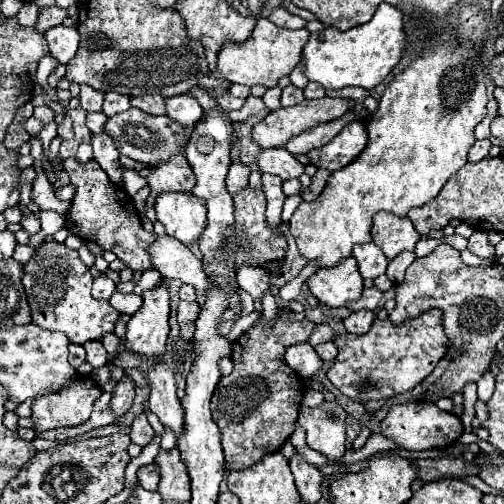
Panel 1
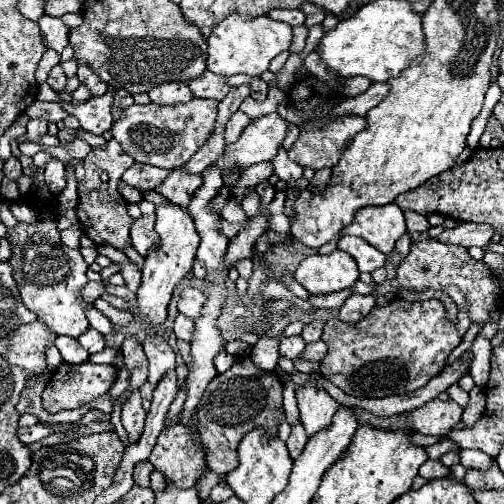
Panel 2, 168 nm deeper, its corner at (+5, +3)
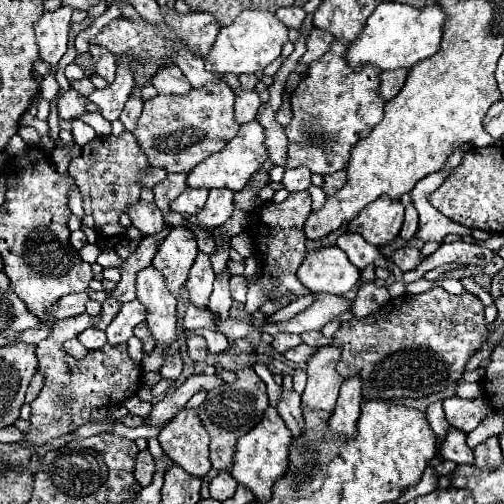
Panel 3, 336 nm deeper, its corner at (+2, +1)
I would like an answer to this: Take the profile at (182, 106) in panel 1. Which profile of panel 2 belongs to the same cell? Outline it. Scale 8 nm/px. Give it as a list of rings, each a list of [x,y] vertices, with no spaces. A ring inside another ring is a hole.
[[[167,82],[167,84],[155,86],[149,92],[149,96],[151,96],[151,102],[155,102],[159,106],[175,106],[175,104],[189,102],[193,98],[189,86],[183,82]]]

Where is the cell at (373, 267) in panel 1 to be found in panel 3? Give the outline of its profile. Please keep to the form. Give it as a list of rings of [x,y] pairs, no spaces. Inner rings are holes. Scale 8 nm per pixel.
[[[342,232],[342,234],[338,236],[336,246],[338,246],[342,252],[346,252],[348,260],[350,260],[356,268],[360,268],[360,270],[364,270],[364,268],[370,266],[370,264],[382,266],[382,268],[388,266],[388,260],[380,254],[380,250],[378,250],[374,244],[368,244],[360,234]]]

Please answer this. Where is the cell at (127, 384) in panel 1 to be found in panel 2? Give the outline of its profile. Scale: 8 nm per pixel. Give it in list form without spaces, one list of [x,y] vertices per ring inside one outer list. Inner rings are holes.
[[[131,336],[123,342],[121,354],[123,354],[123,360],[125,360],[125,368],[129,372],[143,372],[147,376],[147,358],[145,358],[143,346],[135,340],[135,336]]]

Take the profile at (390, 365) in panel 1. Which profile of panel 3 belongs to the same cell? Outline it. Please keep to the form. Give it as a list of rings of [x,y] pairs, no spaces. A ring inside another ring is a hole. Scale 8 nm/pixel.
[[[434,288],[434,290],[428,290],[428,292],[422,292],[422,294],[416,294],[416,298],[412,296],[400,296],[400,298],[394,298],[390,300],[386,306],[382,306],[382,310],[366,316],[366,318],[354,318],[350,322],[342,322],[342,326],[338,328],[336,336],[334,336],[334,342],[336,346],[342,348],[342,360],[338,362],[338,372],[348,378],[352,374],[360,374],[362,380],[364,380],[364,398],[372,398],[372,396],[378,396],[382,400],[396,400],[396,398],[422,398],[422,396],[428,396],[428,394],[434,394],[434,392],[440,392],[444,388],[448,388],[450,384],[456,384],[462,374],[464,374],[464,368],[466,368],[466,362],[470,360],[470,356],[486,342],[488,338],[488,328],[486,328],[486,320],[484,320],[484,304],[478,300],[478,296],[470,294],[468,290],[464,290],[460,296],[454,296],[454,294],[448,294],[446,290],[442,288]]]

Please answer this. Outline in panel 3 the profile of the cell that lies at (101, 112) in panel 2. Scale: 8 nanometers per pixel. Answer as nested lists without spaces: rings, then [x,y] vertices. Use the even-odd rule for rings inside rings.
[[[124,58],[118,62],[118,70],[116,70],[116,80],[114,84],[108,84],[98,92],[92,92],[88,98],[90,102],[100,106],[100,114],[114,122],[118,120],[122,106],[126,104],[130,92],[134,88],[134,68],[132,68],[132,60]]]

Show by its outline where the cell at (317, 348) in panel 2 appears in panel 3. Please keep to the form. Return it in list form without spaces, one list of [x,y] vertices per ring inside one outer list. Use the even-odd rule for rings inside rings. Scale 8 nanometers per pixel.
[[[300,344],[300,346],[296,346],[294,350],[288,350],[288,352],[284,354],[284,358],[290,360],[290,362],[300,364],[300,362],[308,362],[310,356],[312,356],[312,352],[314,352],[314,348],[310,348],[310,346],[306,346],[306,344]]]

